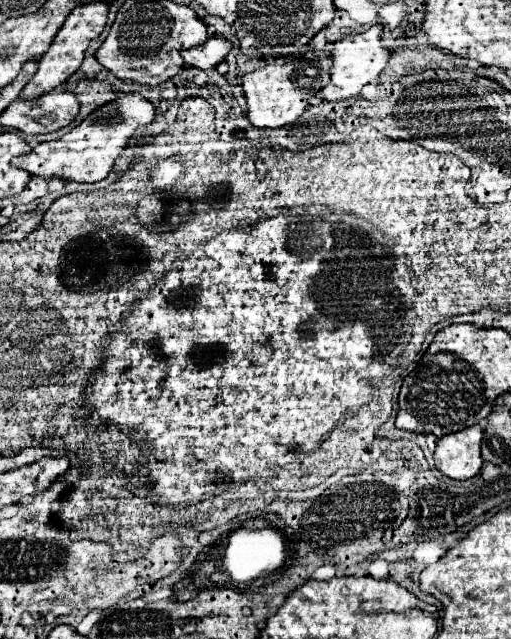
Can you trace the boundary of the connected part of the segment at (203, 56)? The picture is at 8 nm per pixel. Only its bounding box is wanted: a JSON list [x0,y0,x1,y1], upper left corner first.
[183,37,233,69]

